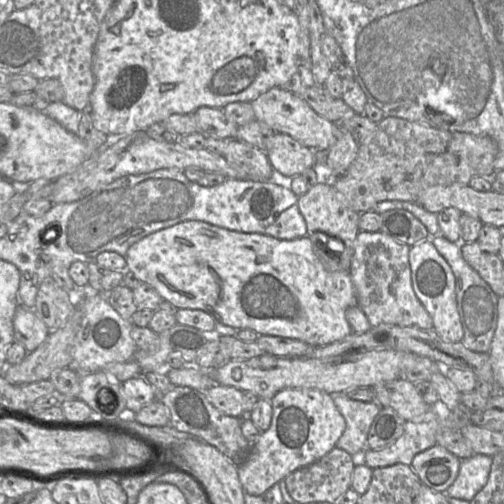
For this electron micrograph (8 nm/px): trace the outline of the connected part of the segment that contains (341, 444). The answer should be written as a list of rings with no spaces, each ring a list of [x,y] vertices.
[[[344,394],[330,395],[346,421],[346,428],[336,442],[336,447],[351,456],[360,456],[366,449],[370,426],[381,406],[377,402],[354,400]]]

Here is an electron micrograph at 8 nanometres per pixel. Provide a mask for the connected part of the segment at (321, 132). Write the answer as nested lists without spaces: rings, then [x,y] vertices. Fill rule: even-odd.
[[[271,88],[251,101],[255,119],[266,124],[275,133],[287,134],[301,145],[316,153],[324,153],[332,147],[338,139],[339,125],[334,124],[318,115],[298,95],[284,89]]]

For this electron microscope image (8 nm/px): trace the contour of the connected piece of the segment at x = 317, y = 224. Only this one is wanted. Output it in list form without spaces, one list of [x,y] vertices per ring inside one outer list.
[[[326,179],[319,181],[314,186],[312,186],[305,194],[299,196],[296,204],[298,205],[299,211],[306,222],[308,232],[307,236],[315,232],[324,232],[328,235],[336,236],[344,242],[345,249],[343,253],[341,254],[341,256],[336,257],[340,259],[345,269],[350,270],[351,261],[354,253],[354,243],[360,231],[358,227],[360,214],[349,208],[343,202],[343,200],[340,198],[340,196],[332,186],[330,180]]]

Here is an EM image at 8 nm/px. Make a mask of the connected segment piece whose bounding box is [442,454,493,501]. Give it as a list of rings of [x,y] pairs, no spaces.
[[[483,454],[462,459],[455,481],[442,493],[445,496],[471,501],[488,482],[492,460],[492,456]]]

